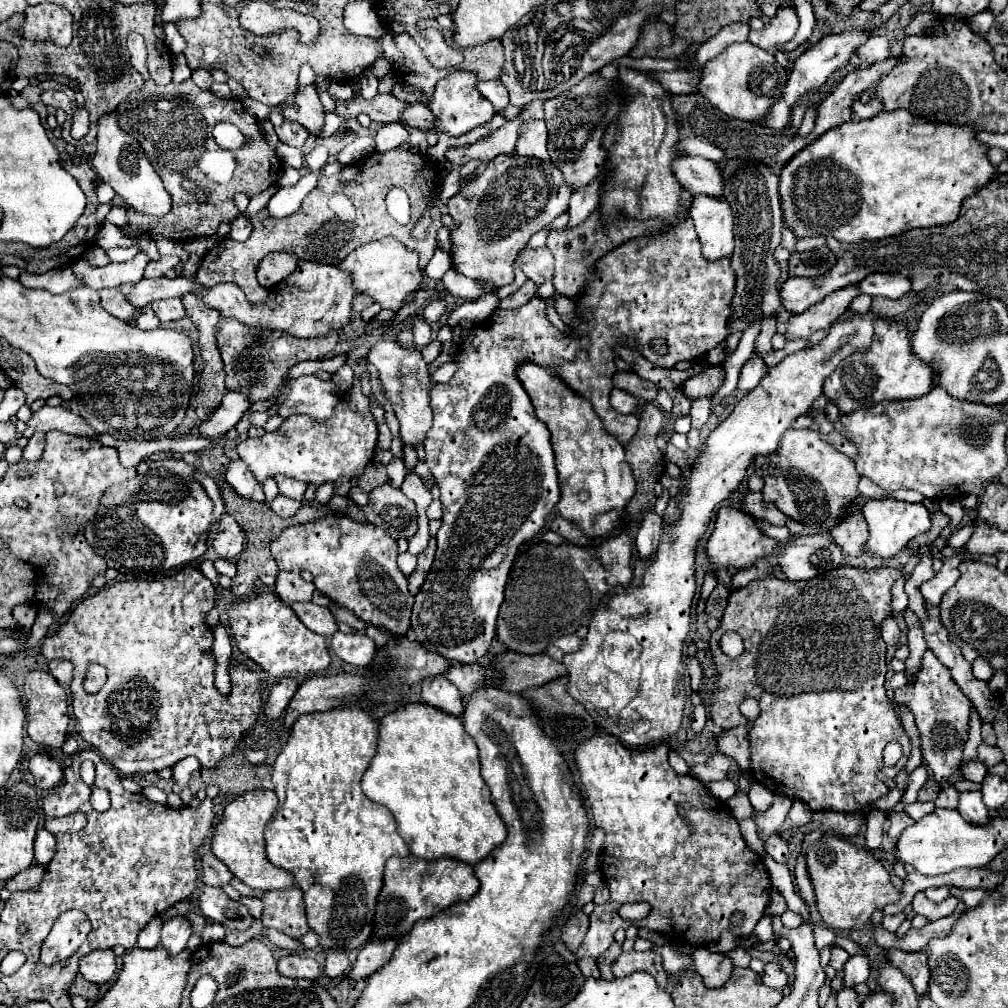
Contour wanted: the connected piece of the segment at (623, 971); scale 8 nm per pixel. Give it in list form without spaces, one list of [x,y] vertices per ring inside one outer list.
[[[623,952],[611,966],[613,976],[629,976],[633,972],[649,972],[661,988],[667,986],[667,974],[663,970],[663,958],[655,952]]]

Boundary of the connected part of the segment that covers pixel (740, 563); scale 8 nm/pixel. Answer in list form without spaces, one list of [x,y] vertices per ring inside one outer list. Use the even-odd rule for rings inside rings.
[[[721,506],[717,512],[717,522],[715,530],[707,540],[707,556],[713,564],[717,566],[733,566],[733,568],[749,568],[755,564],[755,560],[769,556],[779,542],[765,536],[757,526],[751,514],[731,508],[731,506]]]

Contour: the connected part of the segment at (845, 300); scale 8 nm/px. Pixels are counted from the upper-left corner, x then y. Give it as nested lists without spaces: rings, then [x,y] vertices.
[[[851,284],[851,286],[841,288],[841,290],[835,290],[831,296],[827,296],[819,304],[811,306],[809,310],[791,316],[787,322],[785,338],[787,340],[807,338],[809,334],[813,334],[817,330],[829,328],[831,322],[849,308],[849,304],[855,296],[859,296],[859,288],[855,284]]]

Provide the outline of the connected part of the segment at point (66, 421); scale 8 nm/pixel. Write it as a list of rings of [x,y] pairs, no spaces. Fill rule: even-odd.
[[[47,404],[41,410],[33,412],[23,436],[31,438],[35,432],[51,432],[51,430],[85,436],[85,438],[97,436],[95,430],[87,422],[83,422],[79,414],[73,414],[71,410],[65,410],[63,406],[47,406]]]

